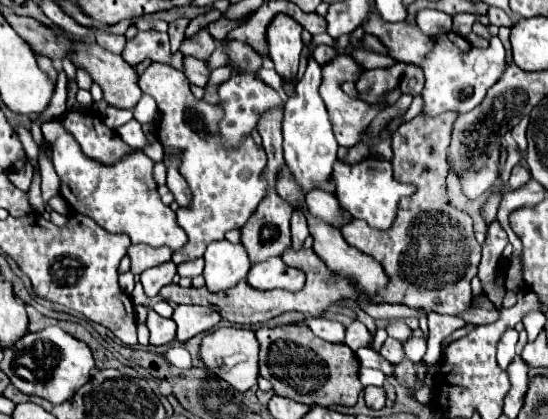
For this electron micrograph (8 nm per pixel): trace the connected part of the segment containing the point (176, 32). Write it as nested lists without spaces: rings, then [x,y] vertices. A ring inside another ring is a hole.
[[[180,17],[180,19],[176,19],[176,21],[170,23],[168,35],[170,35],[170,43],[172,43],[172,49],[174,49],[174,51],[178,51],[180,43],[182,43],[182,39],[184,39],[186,27],[188,27],[188,19],[186,19],[186,17]]]

